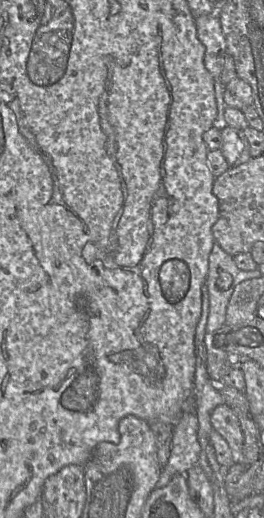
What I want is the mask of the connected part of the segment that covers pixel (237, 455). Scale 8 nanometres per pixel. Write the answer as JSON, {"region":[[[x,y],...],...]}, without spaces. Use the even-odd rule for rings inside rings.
{"region":[[[223,403],[213,410],[210,420],[213,430],[227,441],[234,462],[242,462],[244,435],[237,414]]]}

